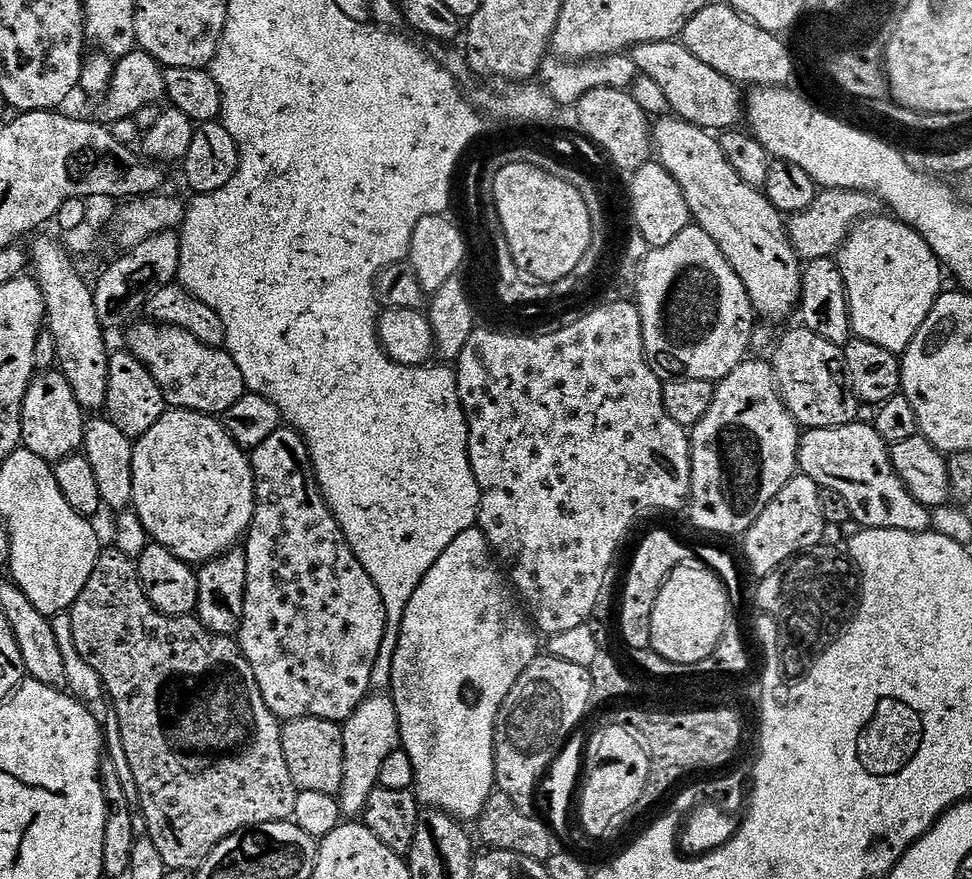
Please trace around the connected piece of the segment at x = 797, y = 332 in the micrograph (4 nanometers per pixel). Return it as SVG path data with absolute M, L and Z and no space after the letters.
M797 326L777 342L776 349L770 355L770 363L780 396L801 429L826 430L857 423L859 416L856 415L862 408L848 385L841 345L826 342L826 338L818 338L818 334L808 328Z

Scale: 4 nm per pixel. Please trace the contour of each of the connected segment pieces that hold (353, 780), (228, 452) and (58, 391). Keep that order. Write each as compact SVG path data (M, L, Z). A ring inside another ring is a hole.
M369 695L368 699L346 722L344 749L347 754L347 762L345 764L344 789L347 795L371 797L374 789L379 785L384 762L402 744L398 731L397 701L391 695L389 697L376 695Z
M185 408L165 411L164 416L158 418L158 422L154 422L154 426L150 426L150 430L146 430L146 434L142 434L133 443L132 453L134 454L134 494L132 495L131 507L138 518L141 519L142 526L148 536L155 543L170 549L173 554L180 560L185 560L187 564L203 566L209 561L217 560L225 552L233 551L239 545L236 543L239 540L241 543L248 536L252 527L252 520L256 517L256 471L252 468L249 453L240 447L239 442L229 434L223 423L215 415L207 412L187 412Z
M59 370L42 372L28 387L22 406L22 430L24 431L22 444L43 460L47 460L50 456L58 456L64 460L71 456L68 448L73 448L76 453L79 453L84 447L86 413L76 401L74 390L63 372Z

